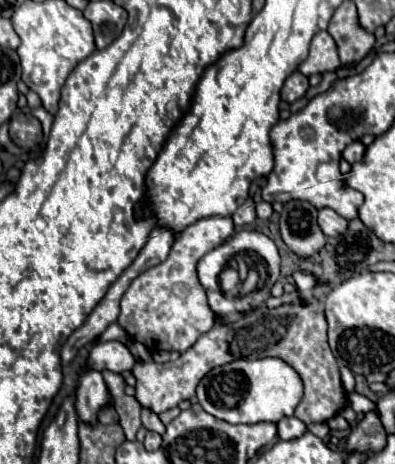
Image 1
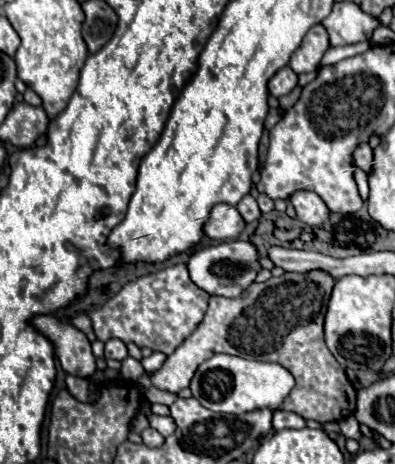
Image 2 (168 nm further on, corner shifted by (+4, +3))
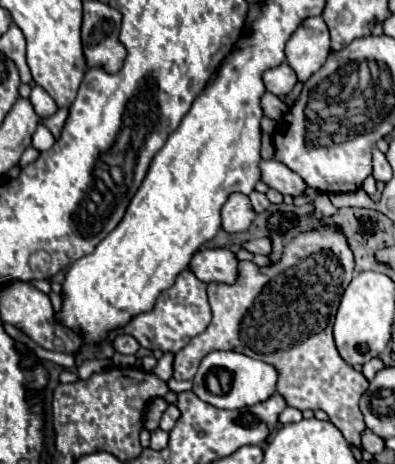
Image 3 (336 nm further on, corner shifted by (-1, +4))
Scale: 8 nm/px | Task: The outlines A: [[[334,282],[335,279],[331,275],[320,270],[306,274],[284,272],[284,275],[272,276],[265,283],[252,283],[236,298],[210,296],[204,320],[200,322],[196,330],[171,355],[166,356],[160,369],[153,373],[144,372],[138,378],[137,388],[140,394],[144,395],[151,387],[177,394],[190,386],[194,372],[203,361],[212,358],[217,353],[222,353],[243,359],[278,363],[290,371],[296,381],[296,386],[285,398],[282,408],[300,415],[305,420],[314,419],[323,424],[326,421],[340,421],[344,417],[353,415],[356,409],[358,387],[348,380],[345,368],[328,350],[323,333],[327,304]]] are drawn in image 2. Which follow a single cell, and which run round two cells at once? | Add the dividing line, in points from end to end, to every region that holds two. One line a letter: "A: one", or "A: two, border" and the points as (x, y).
A: one

